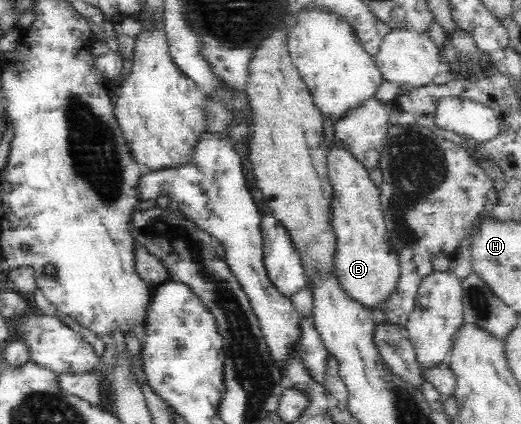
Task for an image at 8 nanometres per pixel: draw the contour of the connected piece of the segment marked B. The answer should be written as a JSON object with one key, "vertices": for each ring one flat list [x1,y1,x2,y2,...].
{"vertices":[[337,137,333,141,326,139,326,150,327,177,332,189,329,225,335,239,332,273,338,278,341,288,346,291,349,297,363,303,371,310,379,309,379,305,394,290,400,275,397,255,387,242,387,229,380,210,380,189,369,177,369,171,365,164,353,156,353,152,345,146,345,142]]}

